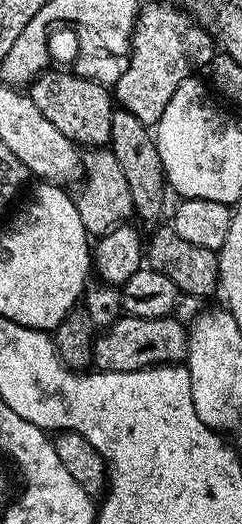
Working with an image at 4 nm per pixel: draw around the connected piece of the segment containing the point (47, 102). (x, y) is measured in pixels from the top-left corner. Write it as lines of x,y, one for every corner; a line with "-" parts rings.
48,69
30,83
29,95
38,111
71,142
83,148
103,148
111,140
113,94
108,87
79,74

